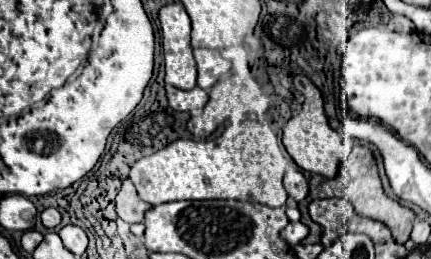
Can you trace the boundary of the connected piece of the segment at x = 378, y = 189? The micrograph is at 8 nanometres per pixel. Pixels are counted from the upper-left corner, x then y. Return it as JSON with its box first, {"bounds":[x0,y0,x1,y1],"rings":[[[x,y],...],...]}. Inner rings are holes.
{"bounds":[345,165,415,243],"rings":[[[369,165],[369,177],[357,177],[357,181],[345,189],[345,197],[349,197],[357,215],[385,223],[391,229],[393,239],[397,243],[405,243],[409,239],[415,213],[395,199],[389,199],[377,177],[377,165]]]}

